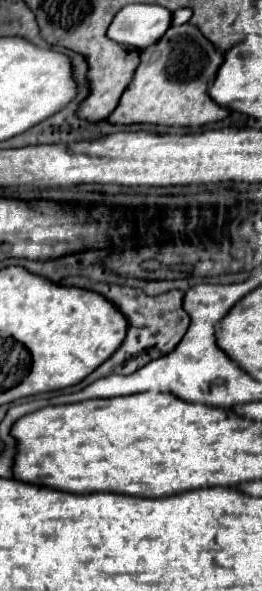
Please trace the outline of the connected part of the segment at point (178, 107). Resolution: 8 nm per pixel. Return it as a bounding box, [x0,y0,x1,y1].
[108,24,230,126]

